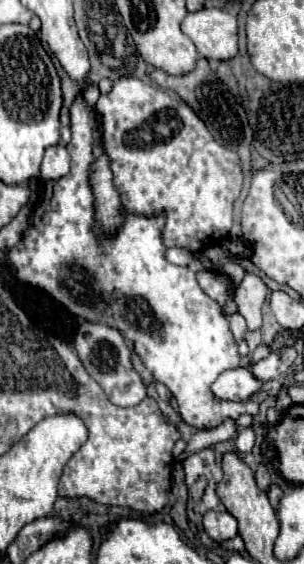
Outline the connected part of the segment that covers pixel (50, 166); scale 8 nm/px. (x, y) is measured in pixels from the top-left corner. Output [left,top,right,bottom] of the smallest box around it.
[41,145,69,179]

